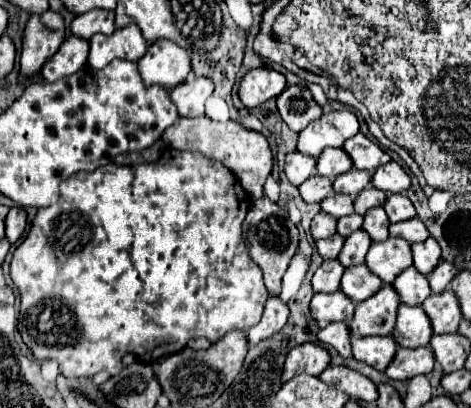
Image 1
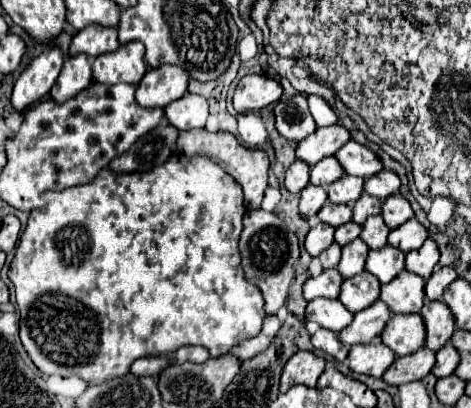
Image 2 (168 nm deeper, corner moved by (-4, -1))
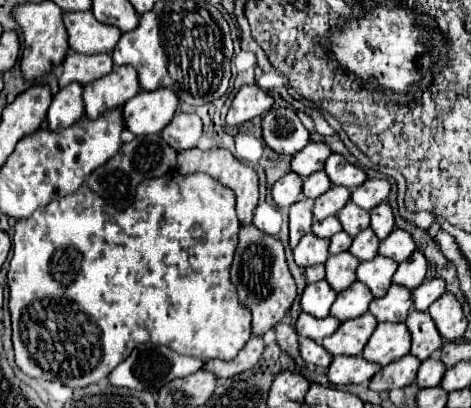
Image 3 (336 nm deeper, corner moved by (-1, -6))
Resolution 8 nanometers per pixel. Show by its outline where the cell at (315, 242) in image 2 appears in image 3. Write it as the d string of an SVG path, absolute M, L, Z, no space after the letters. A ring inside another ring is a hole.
M307 233L299 241L299 245L293 249L293 257L295 257L295 263L301 267L325 263L329 257L329 241L319 239L313 233Z

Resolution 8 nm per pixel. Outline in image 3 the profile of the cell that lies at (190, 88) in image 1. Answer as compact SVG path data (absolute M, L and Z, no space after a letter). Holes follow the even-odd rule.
M175 113L173 121L163 129L161 137L175 149L175 151L183 151L183 149L191 149L199 143L201 137L201 117L195 113Z

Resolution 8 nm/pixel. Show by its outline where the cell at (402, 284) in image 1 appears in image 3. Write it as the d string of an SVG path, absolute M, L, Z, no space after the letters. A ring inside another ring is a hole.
M393 283L387 291L385 297L381 299L373 299L369 305L369 313L377 317L377 321L405 321L409 311L413 307L413 297L411 297L411 289L407 287L399 287L397 283Z

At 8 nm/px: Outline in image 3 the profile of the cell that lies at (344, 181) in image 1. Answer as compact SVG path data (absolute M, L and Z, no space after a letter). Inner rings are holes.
M331 187L327 193L323 193L319 199L315 199L315 207L313 207L313 217L315 221L321 221L329 215L337 215L347 201L351 199L351 191L347 187Z

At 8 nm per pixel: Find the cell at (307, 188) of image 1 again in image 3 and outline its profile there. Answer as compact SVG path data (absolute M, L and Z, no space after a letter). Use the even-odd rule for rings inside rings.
M301 199L291 205L289 209L289 241L291 247L299 243L299 239L311 231L313 225L313 211L311 207L315 205L313 199Z

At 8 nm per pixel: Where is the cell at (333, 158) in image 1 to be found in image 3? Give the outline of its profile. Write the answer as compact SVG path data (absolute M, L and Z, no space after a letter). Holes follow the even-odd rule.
M317 171L317 173L313 173L311 177L305 179L305 183L303 183L303 195L309 197L309 199L317 199L329 187L331 187L331 181L327 179L327 173L325 171Z

